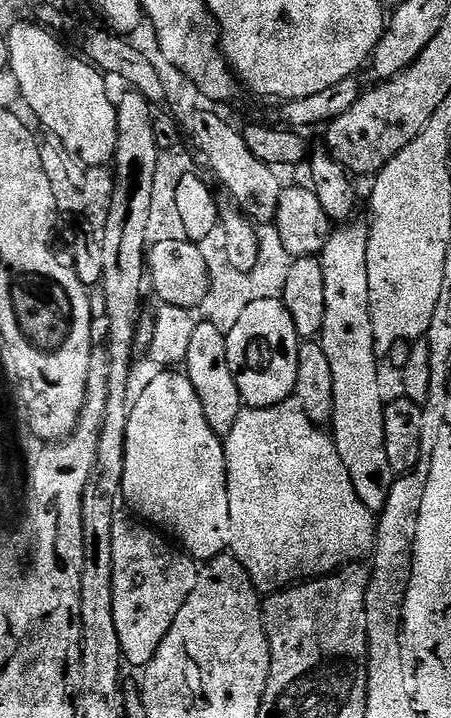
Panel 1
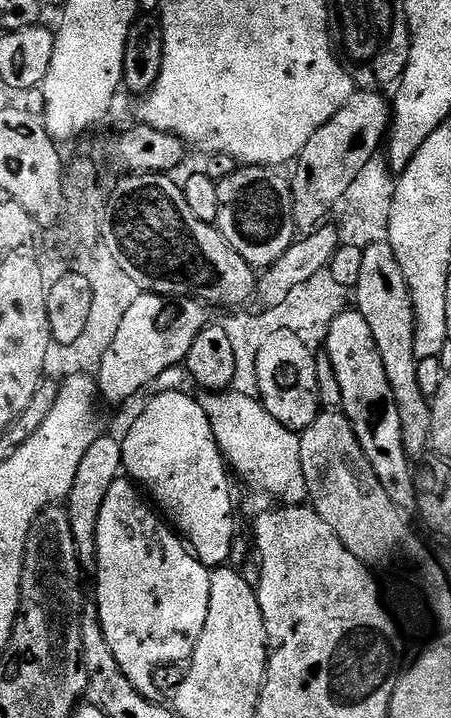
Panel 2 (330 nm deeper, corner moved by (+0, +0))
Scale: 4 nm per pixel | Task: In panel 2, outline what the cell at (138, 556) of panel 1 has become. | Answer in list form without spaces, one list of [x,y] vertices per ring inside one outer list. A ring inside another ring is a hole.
[[[121,478],[110,486],[106,494],[106,502],[102,502],[102,514],[98,514],[96,523],[96,593],[94,599],[97,602],[101,616],[101,628],[105,631],[106,641],[110,644],[110,649],[114,652],[121,667],[122,674],[126,676],[146,699],[155,701],[160,692],[156,685],[156,667],[159,664],[172,664],[175,660],[191,661],[192,651],[198,646],[198,638],[202,638],[202,626],[206,626],[206,614],[210,610],[210,582],[212,572],[203,564],[199,558],[190,551],[189,545],[178,535],[177,529],[145,497],[140,497],[141,489],[137,487],[131,479]]]

